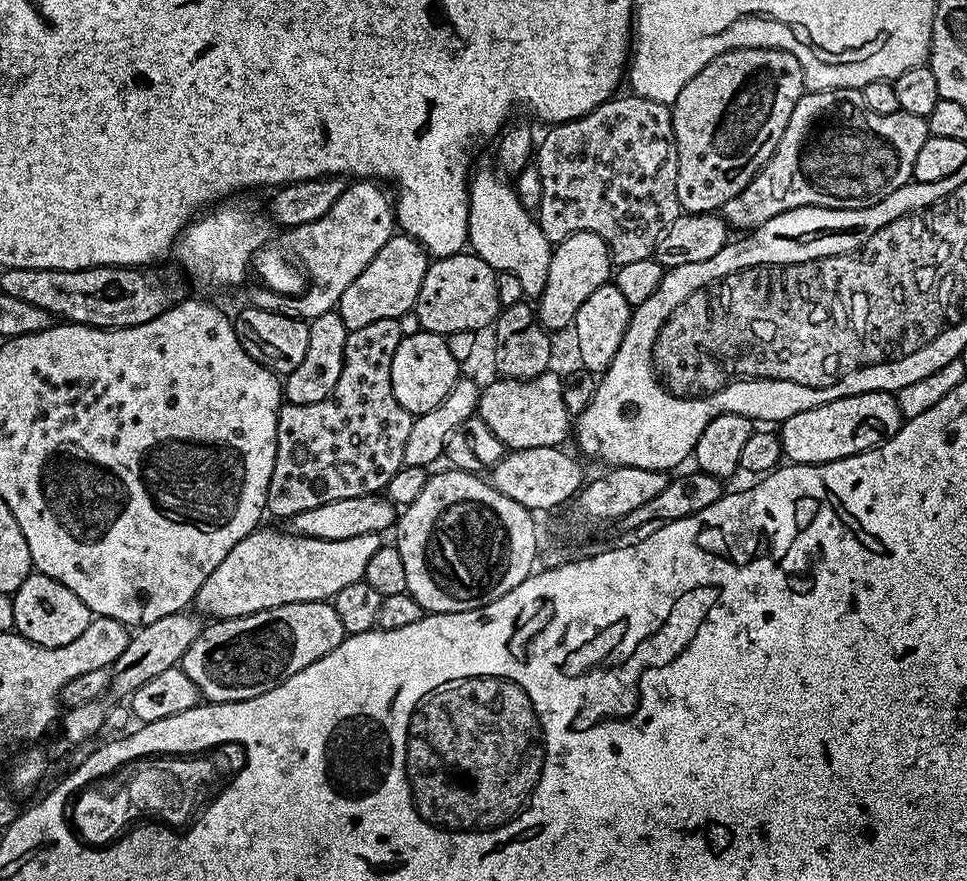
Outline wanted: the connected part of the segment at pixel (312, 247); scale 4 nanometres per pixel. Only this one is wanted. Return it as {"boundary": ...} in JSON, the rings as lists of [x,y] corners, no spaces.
{"boundary":[[[356,180],[344,189],[342,198],[322,214],[316,222],[291,229],[291,250],[301,256],[301,267],[307,277],[307,287],[301,295],[289,301],[289,309],[301,319],[311,320],[319,314],[333,311],[345,290],[369,265],[371,258],[394,235],[397,227],[394,200],[383,192],[379,183]]]}

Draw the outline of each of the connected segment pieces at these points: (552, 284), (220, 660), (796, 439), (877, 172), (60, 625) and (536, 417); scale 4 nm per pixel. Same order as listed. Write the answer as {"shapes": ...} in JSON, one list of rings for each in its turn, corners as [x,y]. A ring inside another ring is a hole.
{"shapes":[[[[575,232],[561,244],[555,245],[550,258],[550,274],[546,274],[544,293],[538,297],[540,323],[549,330],[564,328],[573,323],[578,314],[578,306],[598,290],[598,286],[609,283],[613,275],[612,255],[608,253],[606,242],[593,232]]],[[[311,600],[310,602],[294,602],[286,606],[278,606],[270,610],[258,610],[249,616],[239,616],[229,620],[208,622],[201,627],[198,638],[194,638],[190,650],[181,658],[179,667],[184,669],[186,678],[198,686],[201,697],[213,704],[229,704],[239,700],[258,698],[258,694],[266,694],[274,686],[286,682],[298,670],[306,670],[310,662],[318,662],[334,646],[338,646],[346,633],[338,612],[331,602]]],[[[863,392],[843,396],[834,402],[802,410],[779,425],[781,453],[793,464],[828,464],[859,452],[869,452],[886,443],[902,423],[895,395],[890,392]]],[[[859,88],[805,91],[794,106],[794,114],[790,114],[790,122],[786,122],[786,130],[782,130],[782,142],[778,142],[774,154],[762,170],[758,170],[746,190],[724,203],[722,215],[733,229],[751,230],[761,228],[770,218],[778,218],[778,214],[799,208],[869,208],[912,180],[918,150],[922,150],[928,138],[925,117],[901,111],[874,114],[874,110],[862,102]]],[[[33,571],[32,575],[26,578],[26,582],[18,586],[18,590],[12,596],[12,605],[13,629],[30,642],[47,648],[57,648],[66,646],[66,642],[74,642],[74,638],[78,638],[78,634],[82,634],[82,630],[86,630],[86,626],[90,626],[94,619],[86,602],[82,602],[82,598],[78,598],[74,590],[66,590],[62,582],[38,571]]],[[[549,370],[529,380],[492,378],[480,390],[478,417],[504,444],[505,449],[533,448],[534,446],[563,445],[570,436],[570,417],[566,402],[562,402],[561,373]]]]}

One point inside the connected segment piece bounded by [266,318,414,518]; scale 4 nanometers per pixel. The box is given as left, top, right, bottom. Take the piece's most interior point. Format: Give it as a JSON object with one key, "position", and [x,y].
{"position":[349,445]}

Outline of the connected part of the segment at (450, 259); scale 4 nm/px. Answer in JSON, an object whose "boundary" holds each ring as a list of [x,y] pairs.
{"boundary":[[[468,250],[433,259],[426,270],[426,278],[422,278],[422,290],[418,290],[414,309],[414,317],[420,323],[417,325],[423,331],[437,332],[445,338],[459,332],[479,333],[480,328],[487,324],[489,327],[501,310],[496,273],[496,269]]]}

